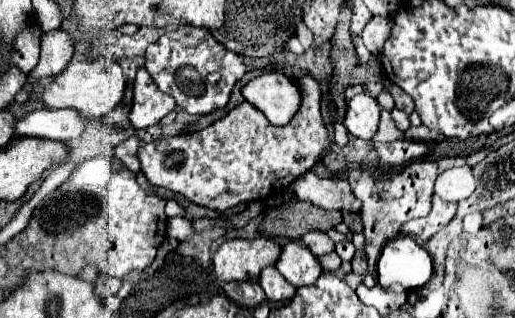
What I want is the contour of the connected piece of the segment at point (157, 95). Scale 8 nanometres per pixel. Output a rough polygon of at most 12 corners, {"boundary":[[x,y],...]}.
{"boundary":[[138,69],[130,121],[136,129],[176,109],[172,95]]}

